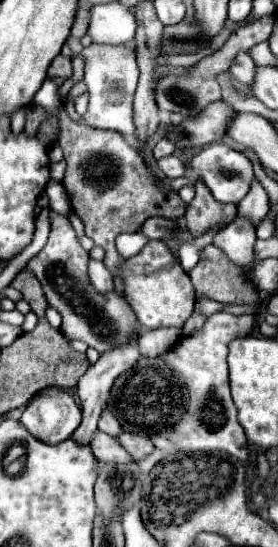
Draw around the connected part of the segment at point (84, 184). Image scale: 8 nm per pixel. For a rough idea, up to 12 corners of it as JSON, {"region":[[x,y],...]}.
{"region":[[60,109],[62,185],[86,235],[106,251],[124,297],[114,239],[148,217],[180,219],[116,131]]}

